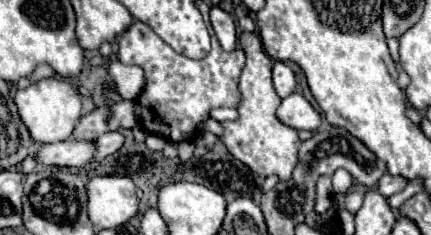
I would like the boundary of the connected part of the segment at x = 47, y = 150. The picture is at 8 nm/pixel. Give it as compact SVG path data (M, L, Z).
M56 142L42 144L34 150L34 158L44 166L60 166L60 168L82 168L92 160L94 142Z

